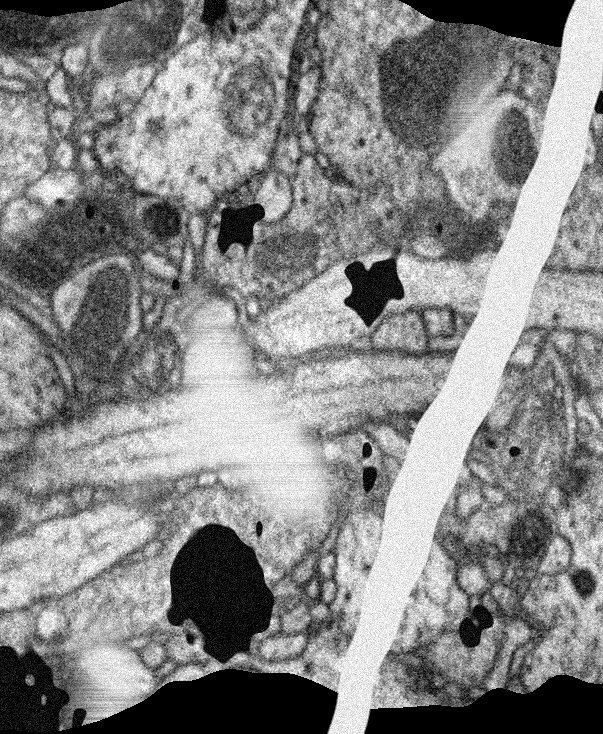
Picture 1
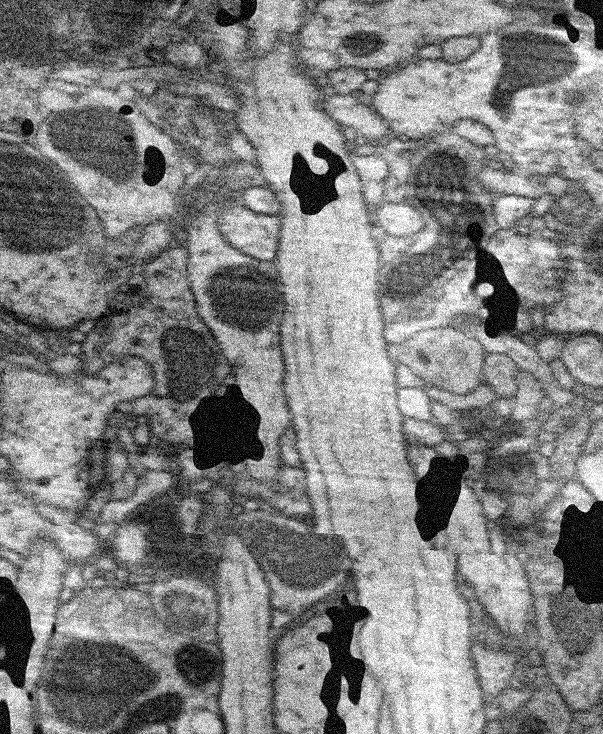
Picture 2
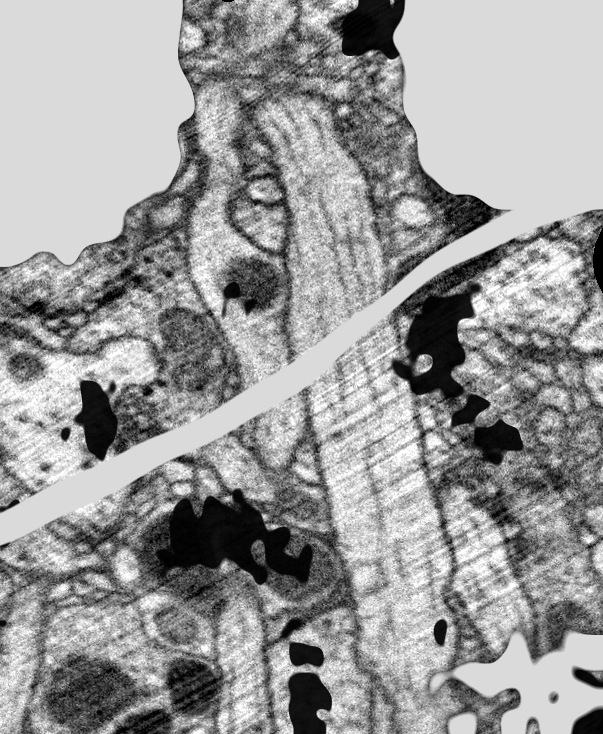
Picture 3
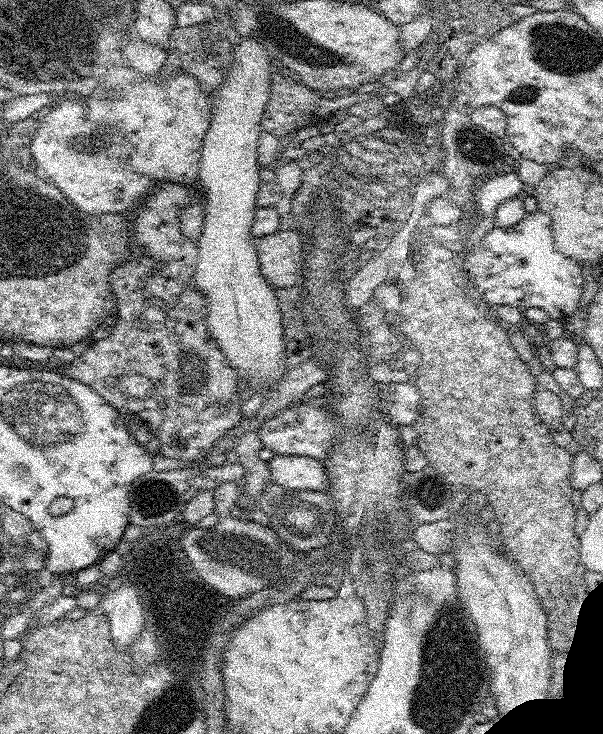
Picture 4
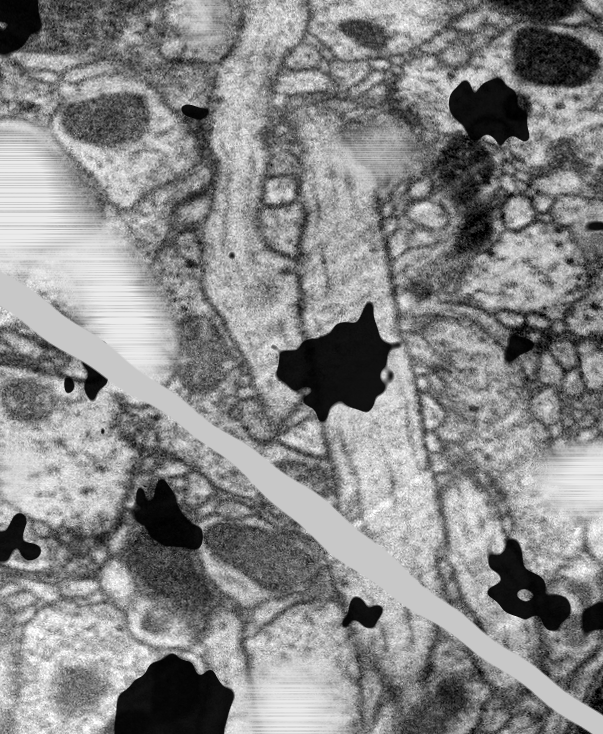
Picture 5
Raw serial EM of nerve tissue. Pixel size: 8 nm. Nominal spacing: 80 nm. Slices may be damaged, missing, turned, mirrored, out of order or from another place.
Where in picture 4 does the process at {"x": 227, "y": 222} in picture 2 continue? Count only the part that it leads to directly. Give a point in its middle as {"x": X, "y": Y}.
{"x": 281, "y": 257}

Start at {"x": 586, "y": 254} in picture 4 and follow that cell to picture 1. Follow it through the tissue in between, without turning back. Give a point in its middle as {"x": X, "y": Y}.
{"x": 466, "y": 657}

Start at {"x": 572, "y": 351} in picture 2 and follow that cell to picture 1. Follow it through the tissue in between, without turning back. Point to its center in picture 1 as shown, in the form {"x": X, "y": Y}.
{"x": 284, "y": 647}

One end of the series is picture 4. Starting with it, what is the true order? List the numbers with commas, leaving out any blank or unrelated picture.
4, 1, 5, 3, 2

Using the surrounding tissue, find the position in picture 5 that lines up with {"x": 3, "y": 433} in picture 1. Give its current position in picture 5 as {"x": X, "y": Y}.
{"x": 360, "y": 659}

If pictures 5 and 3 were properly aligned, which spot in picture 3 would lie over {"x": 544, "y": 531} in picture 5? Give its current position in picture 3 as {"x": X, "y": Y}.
{"x": 549, "y": 558}

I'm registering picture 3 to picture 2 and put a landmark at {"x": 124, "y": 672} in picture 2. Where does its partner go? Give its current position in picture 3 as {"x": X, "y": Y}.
{"x": 118, "y": 684}

